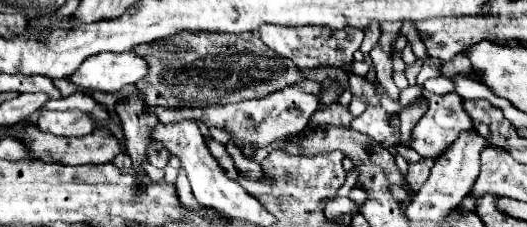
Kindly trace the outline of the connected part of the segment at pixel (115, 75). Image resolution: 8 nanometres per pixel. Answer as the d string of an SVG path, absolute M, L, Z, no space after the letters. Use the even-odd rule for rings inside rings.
M123 51L117 55L101 53L85 59L77 73L73 73L71 81L83 87L115 93L129 83L135 85L139 79L147 75L147 71L149 63L133 51Z

